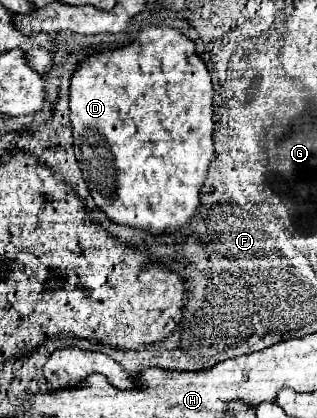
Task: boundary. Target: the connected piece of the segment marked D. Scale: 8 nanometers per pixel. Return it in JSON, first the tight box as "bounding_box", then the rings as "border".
{"bounding_box":[69,26,213,232],"border":[[[147,26],[139,32],[137,40],[109,52],[99,52],[91,54],[85,60],[81,60],[71,76],[71,86],[69,86],[69,118],[73,126],[73,150],[75,158],[79,162],[79,168],[83,172],[83,178],[91,190],[93,200],[97,206],[117,224],[125,226],[135,226],[135,228],[145,228],[151,232],[175,232],[183,224],[187,224],[189,218],[193,218],[199,210],[199,190],[207,178],[209,162],[213,158],[213,86],[211,86],[211,76],[203,60],[195,54],[195,44],[177,28],[171,26]]]}

